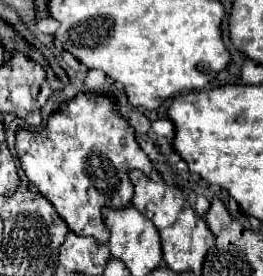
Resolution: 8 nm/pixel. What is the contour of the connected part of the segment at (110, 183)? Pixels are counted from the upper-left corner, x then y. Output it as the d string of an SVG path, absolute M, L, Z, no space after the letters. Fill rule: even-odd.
M77 94L65 102L39 132L19 130L17 154L29 182L55 206L69 230L77 236L91 236L99 244L109 238L101 210L105 206L125 208L131 204L129 172L141 170L147 176L153 172L151 160L139 148L133 128L121 118L113 100L97 94Z

